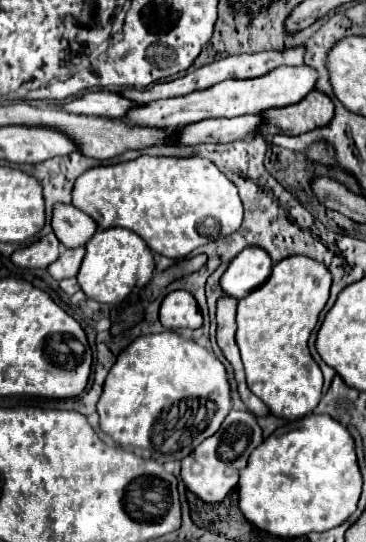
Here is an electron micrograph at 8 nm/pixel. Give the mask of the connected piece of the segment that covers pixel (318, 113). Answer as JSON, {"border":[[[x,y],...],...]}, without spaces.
{"border":[[[313,91],[297,105],[265,111],[265,117],[269,117],[269,129],[261,135],[263,137],[271,137],[277,133],[301,135],[325,127],[333,119],[333,109],[335,109],[333,101],[325,93]]]}

